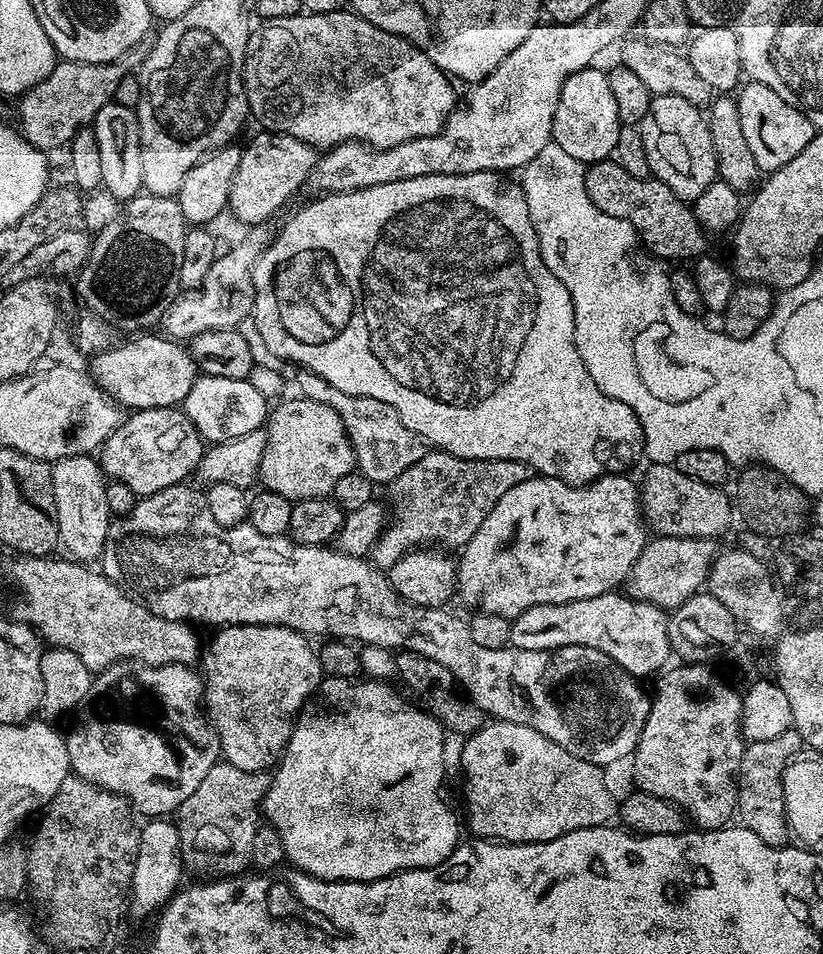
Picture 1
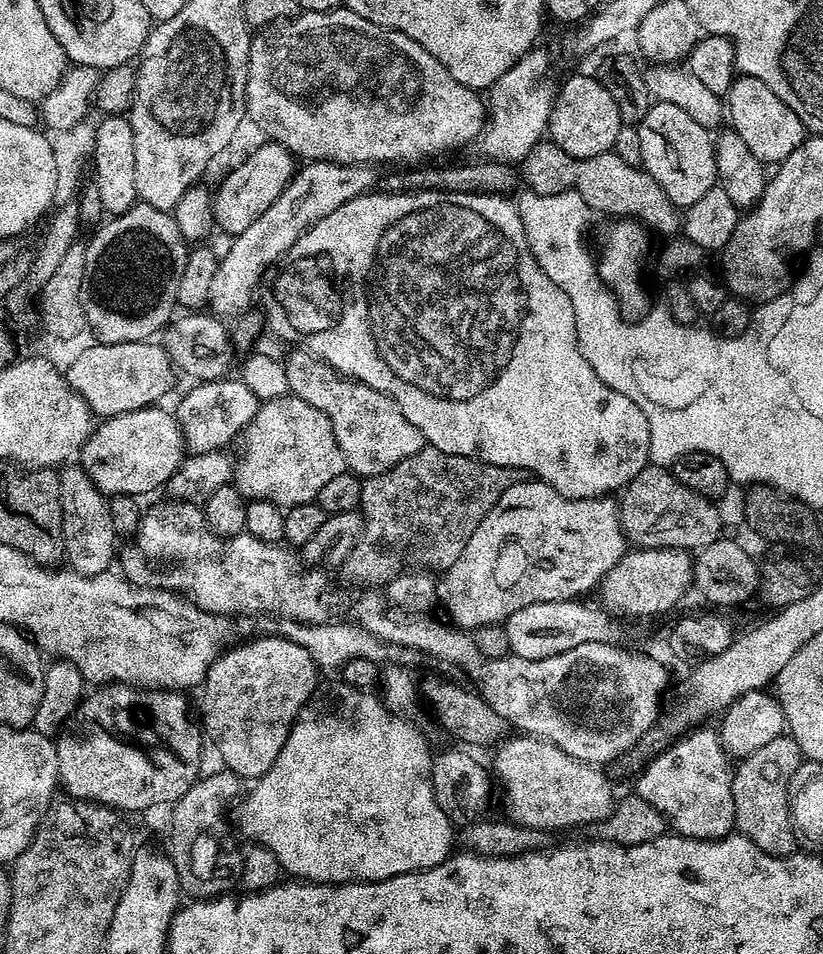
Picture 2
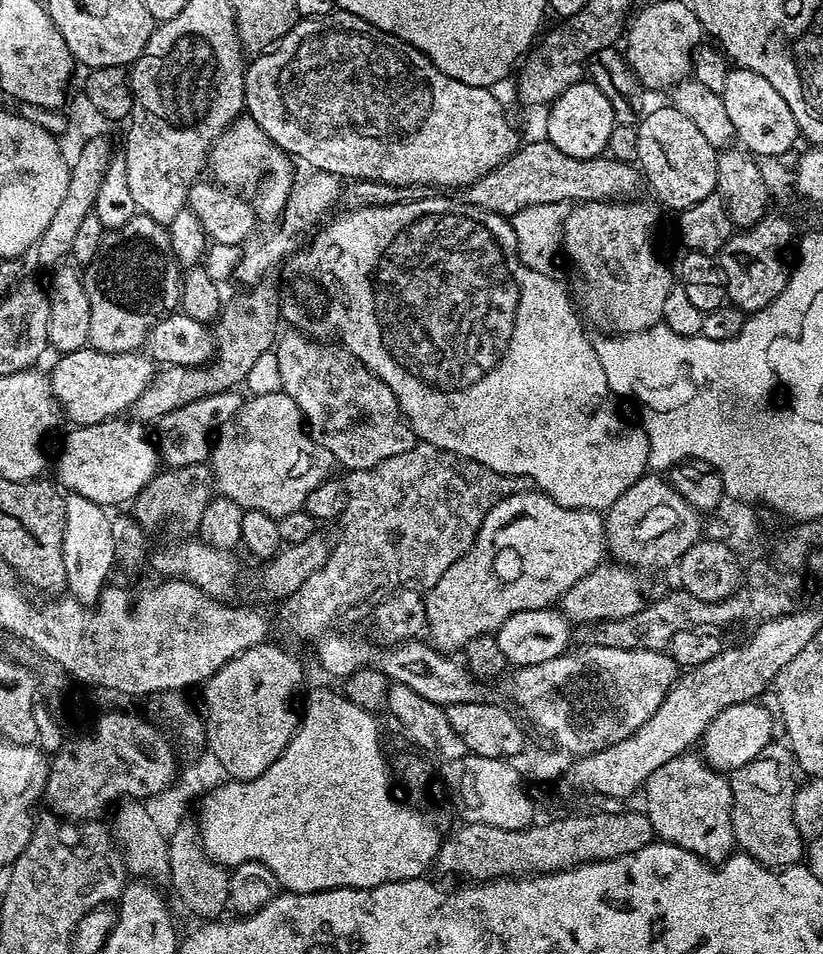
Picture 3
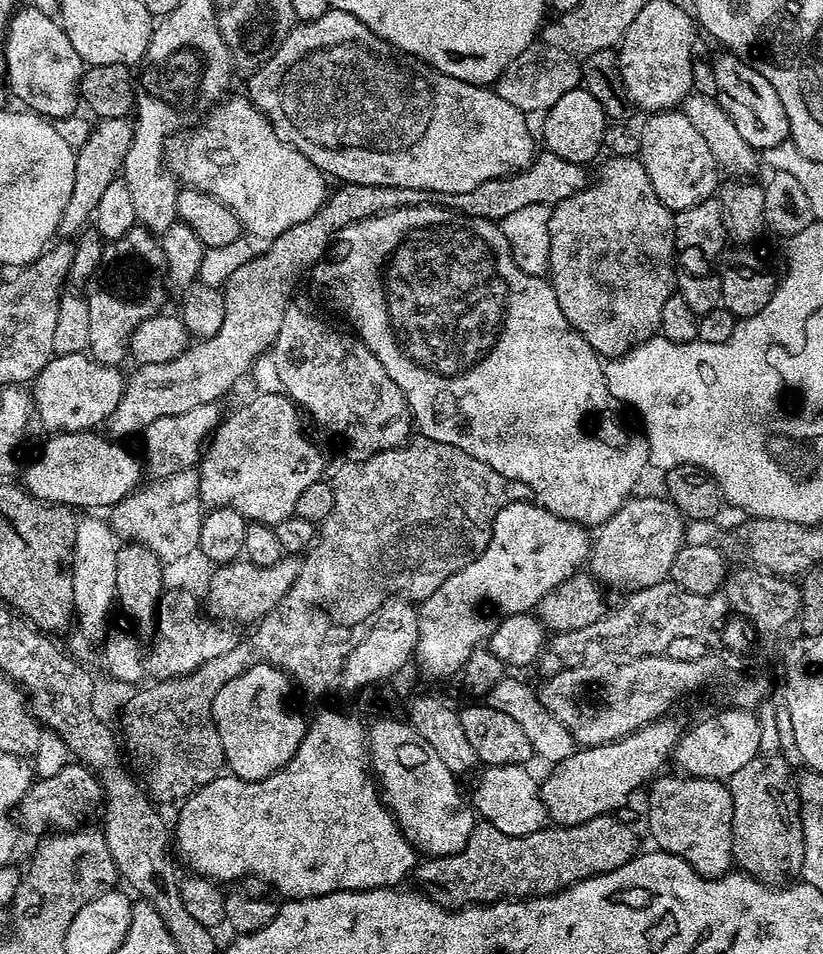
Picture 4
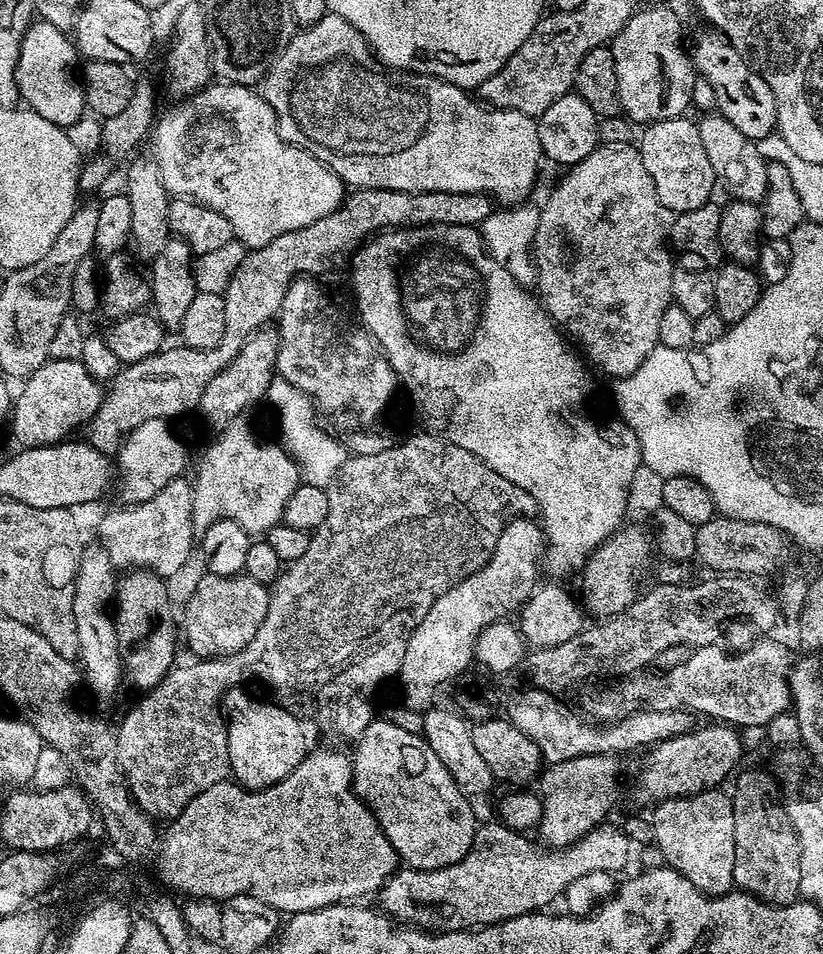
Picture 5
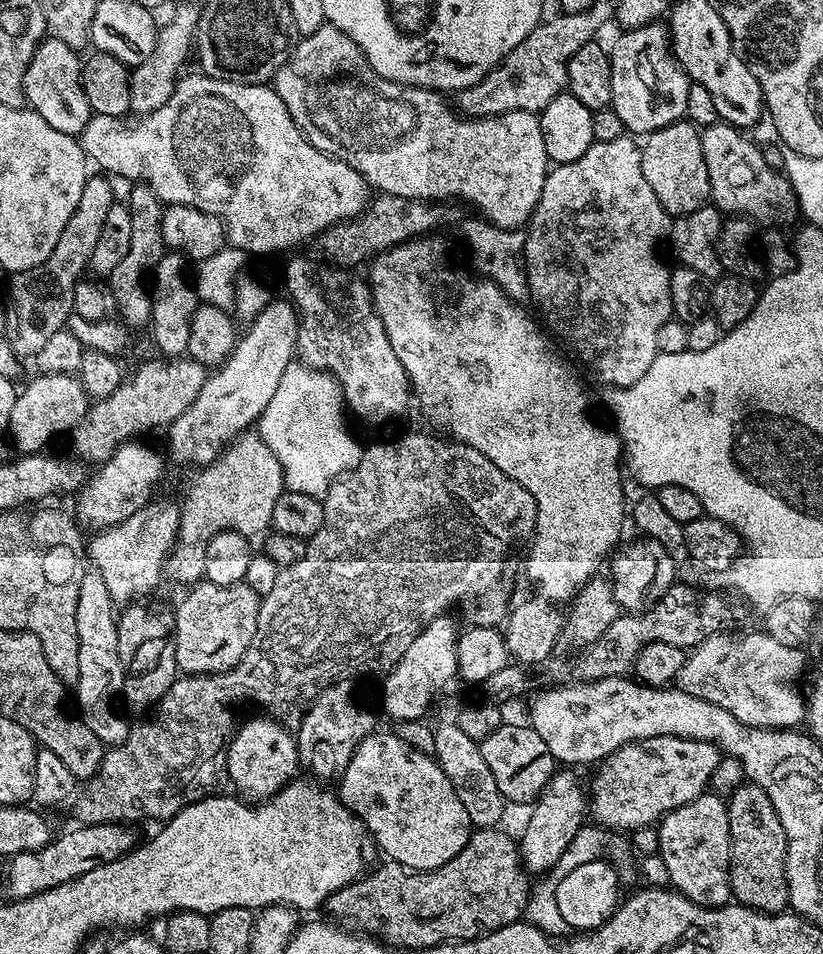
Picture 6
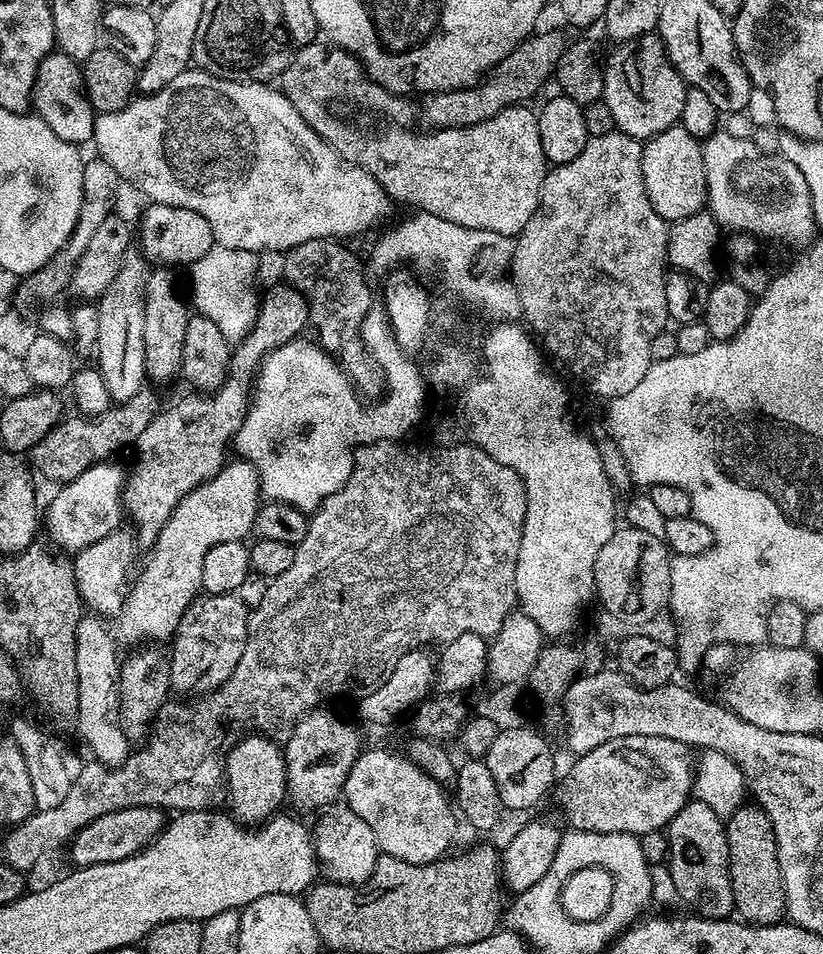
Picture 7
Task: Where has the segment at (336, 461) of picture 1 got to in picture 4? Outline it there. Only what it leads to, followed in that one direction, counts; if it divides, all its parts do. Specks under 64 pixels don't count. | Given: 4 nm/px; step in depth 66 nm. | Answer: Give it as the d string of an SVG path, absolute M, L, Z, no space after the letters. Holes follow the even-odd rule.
M283 391L274 393L256 392L245 404L240 404L232 413L225 415L198 465L200 473L200 500L205 509L236 508L245 520L254 524L275 525L290 518L298 506L298 497L324 473L324 456L300 433L300 416Z

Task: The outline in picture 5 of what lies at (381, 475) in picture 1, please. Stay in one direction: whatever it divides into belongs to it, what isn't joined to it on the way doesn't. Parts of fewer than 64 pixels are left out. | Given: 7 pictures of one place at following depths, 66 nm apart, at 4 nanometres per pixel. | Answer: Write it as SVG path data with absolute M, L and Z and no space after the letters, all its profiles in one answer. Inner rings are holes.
M301 274L290 282L282 298L278 317L280 346L276 359L276 372L285 384L305 392L332 419L335 431L342 437L349 453L361 456L374 454L378 450L392 448L398 442L396 436L396 391L402 385L395 370L380 350L380 345L372 339L367 328L352 320L336 304L328 301L326 293L320 289L319 279Z

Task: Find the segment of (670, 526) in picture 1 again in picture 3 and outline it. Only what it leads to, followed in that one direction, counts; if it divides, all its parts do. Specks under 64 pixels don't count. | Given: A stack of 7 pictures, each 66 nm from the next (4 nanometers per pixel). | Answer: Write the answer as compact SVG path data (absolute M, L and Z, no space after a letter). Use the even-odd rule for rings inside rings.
M658 474L641 476L607 509L604 517L605 545L611 559L634 570L677 565L682 554L686 554L704 532L703 515Z

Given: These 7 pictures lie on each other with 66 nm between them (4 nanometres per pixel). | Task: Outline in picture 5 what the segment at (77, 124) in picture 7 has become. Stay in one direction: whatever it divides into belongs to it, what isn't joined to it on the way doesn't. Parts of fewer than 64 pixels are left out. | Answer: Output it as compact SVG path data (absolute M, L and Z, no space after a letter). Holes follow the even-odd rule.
M34 22L22 38L16 67L16 85L20 88L20 99L31 111L37 112L46 122L54 122L58 127L67 129L86 115L86 105L81 77L78 75L78 49L68 32L58 30L43 22Z

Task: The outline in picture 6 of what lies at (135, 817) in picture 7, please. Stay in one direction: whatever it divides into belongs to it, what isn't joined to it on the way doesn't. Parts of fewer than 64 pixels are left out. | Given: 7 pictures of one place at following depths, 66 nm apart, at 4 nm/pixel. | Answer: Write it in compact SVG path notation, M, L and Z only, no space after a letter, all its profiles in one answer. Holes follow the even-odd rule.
M124 822L73 826L74 828L62 833L61 836L59 833L45 848L11 857L7 861L9 897L12 900L25 900L59 884L76 880L82 874L90 874L90 870L98 866L122 858L138 844L135 834L127 826Z

